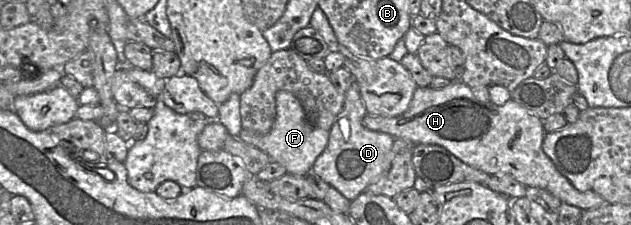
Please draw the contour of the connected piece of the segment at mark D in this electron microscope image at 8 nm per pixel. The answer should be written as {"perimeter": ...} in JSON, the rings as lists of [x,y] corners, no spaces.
{"perimeter":[[[354,80],[345,92],[343,108],[329,130],[328,143],[311,169],[350,201],[366,191],[368,185],[382,174],[387,173],[392,161],[392,144],[395,138],[391,134],[366,128],[363,125],[366,114],[366,107]]]}

